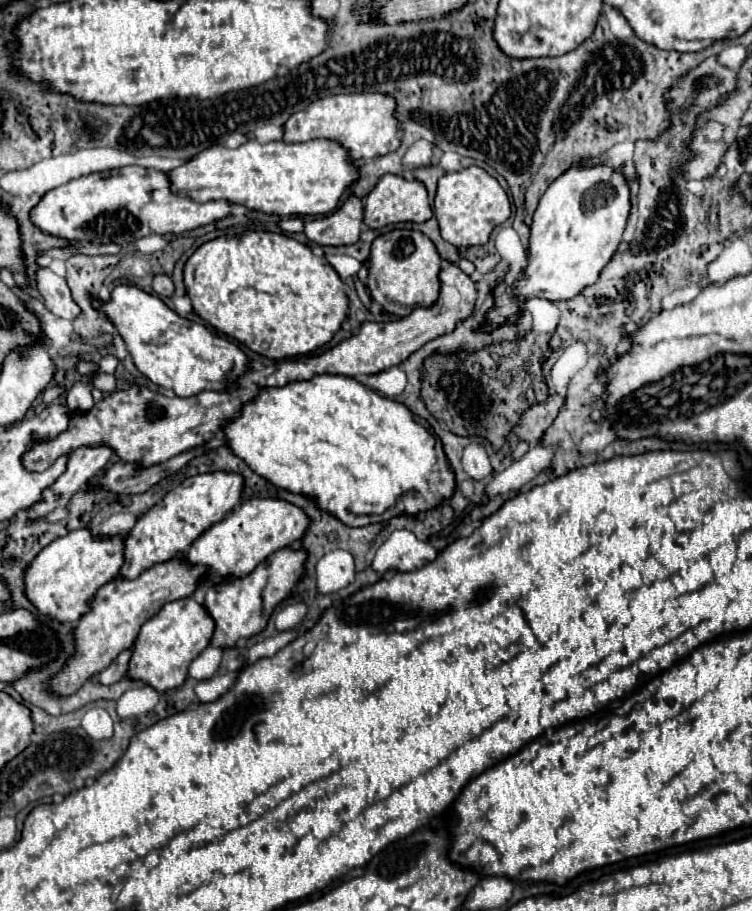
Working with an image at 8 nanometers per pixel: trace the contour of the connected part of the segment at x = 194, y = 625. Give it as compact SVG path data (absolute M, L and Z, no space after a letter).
M184 598L166 604L152 620L148 620L140 628L134 640L126 678L140 680L160 694L180 688L186 680L188 666L192 664L192 660L198 658L198 654L204 648L208 648L212 632L214 632L214 620L194 598Z

